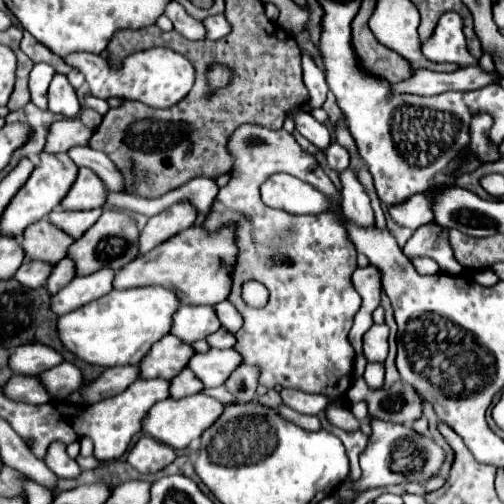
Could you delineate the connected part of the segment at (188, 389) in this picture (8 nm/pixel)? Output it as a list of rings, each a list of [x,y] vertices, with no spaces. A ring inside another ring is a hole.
[[[188,367],[170,381],[170,397],[188,397],[194,393],[200,393],[202,389],[204,389],[204,383],[198,381],[198,377]]]

